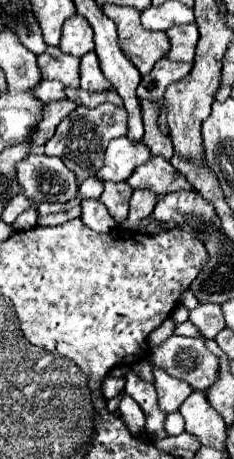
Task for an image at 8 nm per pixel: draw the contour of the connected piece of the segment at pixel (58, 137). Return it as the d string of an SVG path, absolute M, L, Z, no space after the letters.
M101 104L97 108L85 108L85 106L77 106L59 126L55 136L45 144L45 154L47 156L57 156L63 160L63 164L77 174L77 180L83 182L91 176L95 176L99 172L99 168L103 166L103 154L107 150L107 144L113 138L119 136L127 136L127 112L121 106L115 104Z

